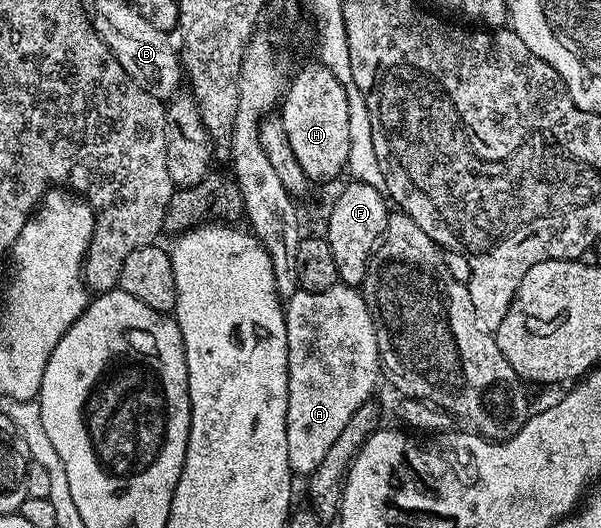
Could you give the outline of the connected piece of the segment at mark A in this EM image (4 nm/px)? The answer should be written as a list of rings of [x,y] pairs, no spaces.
[[[338,285],[331,289],[323,289],[323,293],[311,293],[310,291],[294,290],[294,295],[284,304],[285,324],[287,325],[287,349],[289,350],[289,392],[287,393],[287,461],[294,476],[308,477],[313,474],[319,465],[323,465],[323,457],[331,449],[331,445],[342,442],[345,430],[353,419],[353,414],[360,412],[365,402],[374,398],[373,390],[377,387],[377,375],[382,374],[381,358],[379,357],[379,345],[377,344],[377,330],[373,324],[373,315],[365,303],[360,290],[355,287]]]

